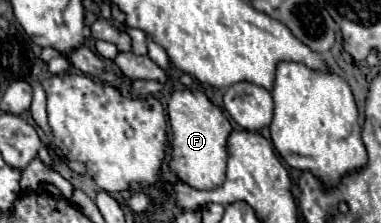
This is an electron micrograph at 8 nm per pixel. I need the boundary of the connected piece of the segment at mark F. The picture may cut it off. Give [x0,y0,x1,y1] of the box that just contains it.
[168,90,232,190]

